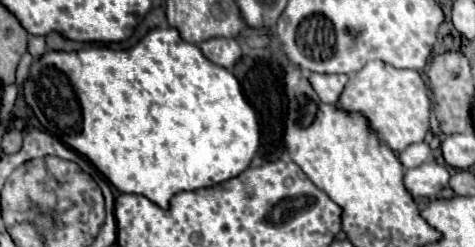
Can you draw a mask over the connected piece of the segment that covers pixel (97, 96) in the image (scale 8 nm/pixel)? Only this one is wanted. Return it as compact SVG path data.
M172 27L170 29L152 29L142 41L138 41L128 51L114 51L114 49L108 49L108 47L92 47L92 49L74 51L74 53L48 51L42 59L32 63L30 77L24 81L24 97L26 97L28 105L30 105L30 109L34 111L34 115L44 125L44 129L48 133L54 133L54 137L58 137L68 147L72 147L78 153L82 153L84 157L88 157L106 175L106 179L118 191L142 195L142 197L150 199L152 203L156 203L162 209L168 209L172 197L178 195L178 193L216 187L216 185L222 185L222 183L238 177L240 173L244 173L250 167L252 159L260 151L260 123L258 123L258 115L252 109L252 105L244 99L238 79L228 69L208 61L196 45L186 43L180 37L180 33L176 29L172 29Z

